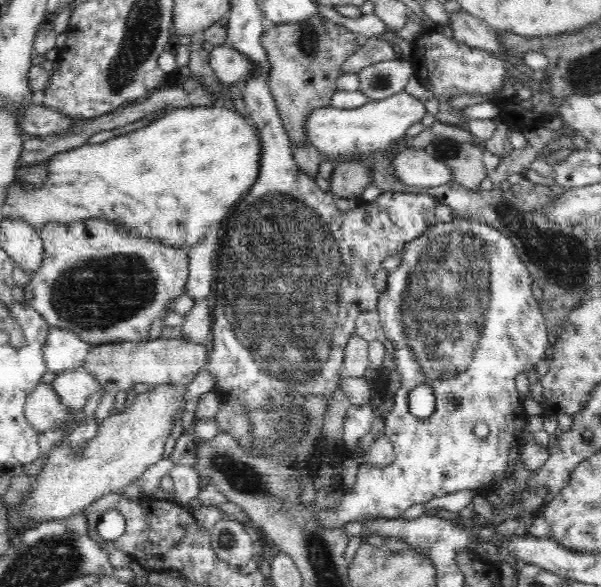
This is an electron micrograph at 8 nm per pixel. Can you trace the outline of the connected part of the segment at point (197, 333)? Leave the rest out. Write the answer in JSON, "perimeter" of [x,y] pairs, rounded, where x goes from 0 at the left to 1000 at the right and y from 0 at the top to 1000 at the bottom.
{"perimeter":[[[343,506],[336,514],[326,514],[324,521],[306,538],[301,554],[304,579],[316,586],[349,586],[353,562],[353,542]]]}

